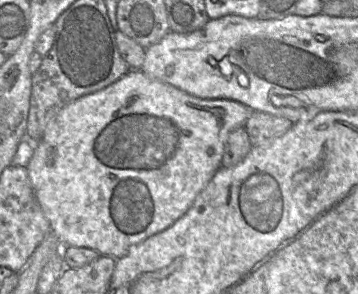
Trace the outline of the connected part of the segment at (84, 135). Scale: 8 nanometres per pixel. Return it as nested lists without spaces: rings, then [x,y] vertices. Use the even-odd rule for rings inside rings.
[[[129,70],[109,86],[81,96],[64,106],[48,123],[42,138],[36,142],[33,155],[27,165],[28,177],[51,231],[62,246],[87,247],[100,255],[119,259],[148,237],[171,226],[191,207],[197,195],[205,188],[216,171],[222,166],[222,156],[229,134],[240,127],[245,128],[250,115],[242,103],[218,98],[200,98],[190,95],[168,83],[153,79],[141,70]]]

